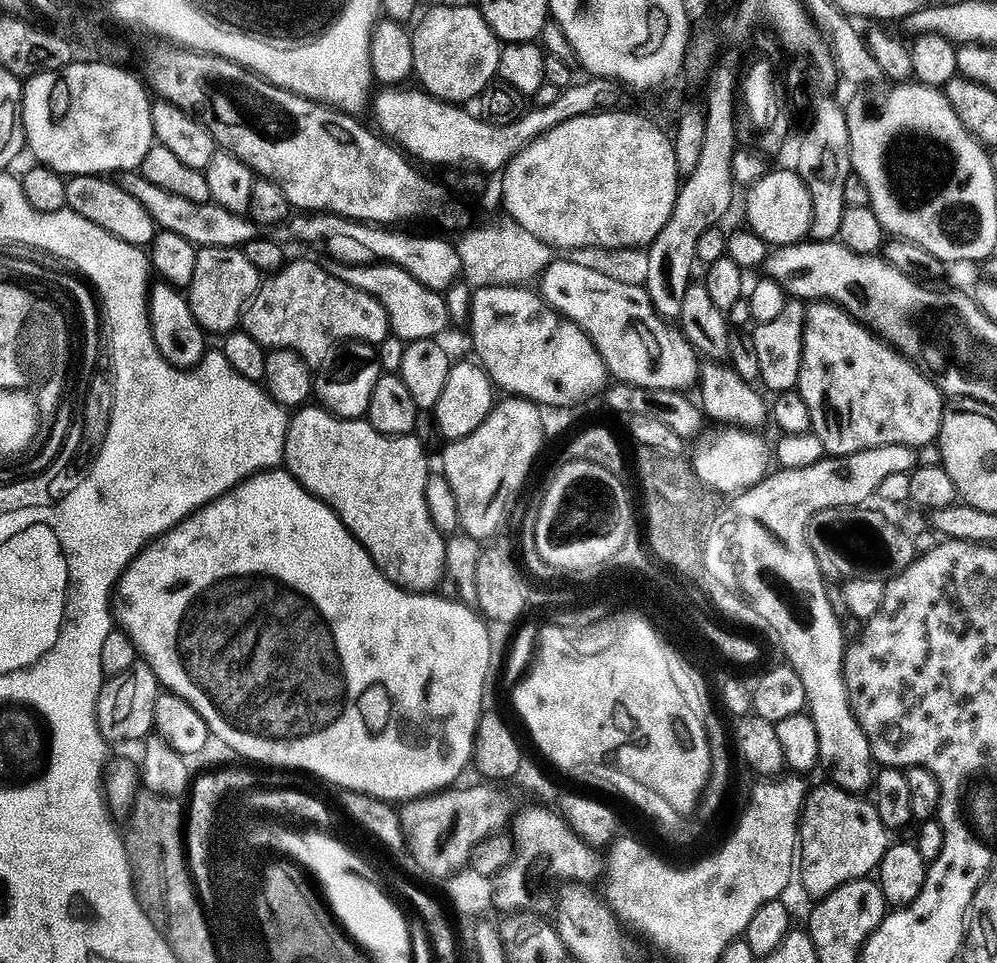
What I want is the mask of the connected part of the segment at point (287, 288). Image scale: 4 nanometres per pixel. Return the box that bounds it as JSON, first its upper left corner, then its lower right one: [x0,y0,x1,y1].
[242,260,390,370]

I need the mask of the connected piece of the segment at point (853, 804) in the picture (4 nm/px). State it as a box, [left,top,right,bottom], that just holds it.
[798,782,890,894]

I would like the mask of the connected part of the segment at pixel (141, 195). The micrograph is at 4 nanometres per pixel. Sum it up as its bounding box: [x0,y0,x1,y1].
[114,171,260,248]

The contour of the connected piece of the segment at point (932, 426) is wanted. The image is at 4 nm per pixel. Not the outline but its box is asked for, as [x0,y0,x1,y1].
[798,302,946,458]

